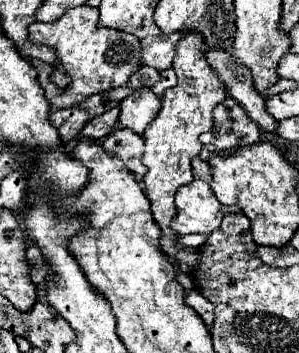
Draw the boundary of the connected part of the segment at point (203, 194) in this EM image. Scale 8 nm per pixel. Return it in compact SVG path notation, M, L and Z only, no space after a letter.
M194 158L194 180L192 184L186 184L182 186L178 192L176 192L176 216L170 224L170 228L178 234L178 236L186 236L186 234L210 234L214 232L222 218L228 214L228 212L240 212L238 208L234 206L224 206L216 200L212 188L210 188L210 182L212 182L212 168L208 162L202 162L200 158Z

